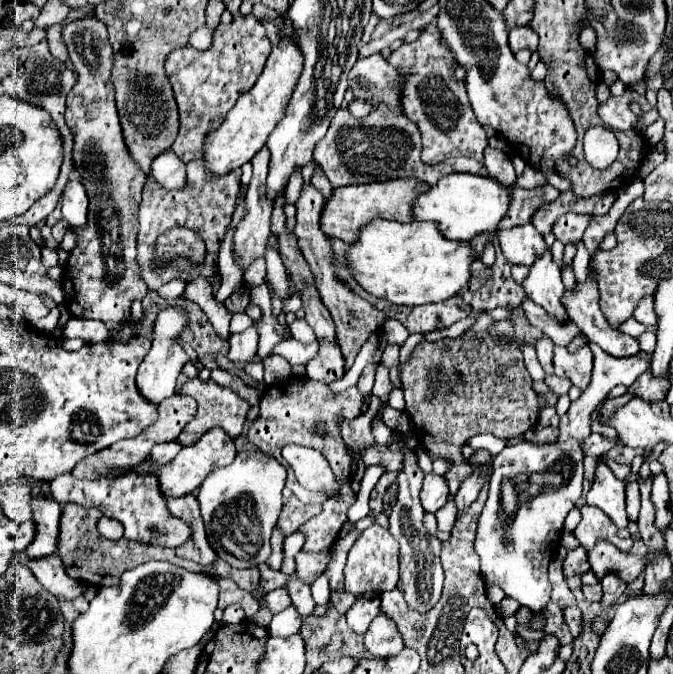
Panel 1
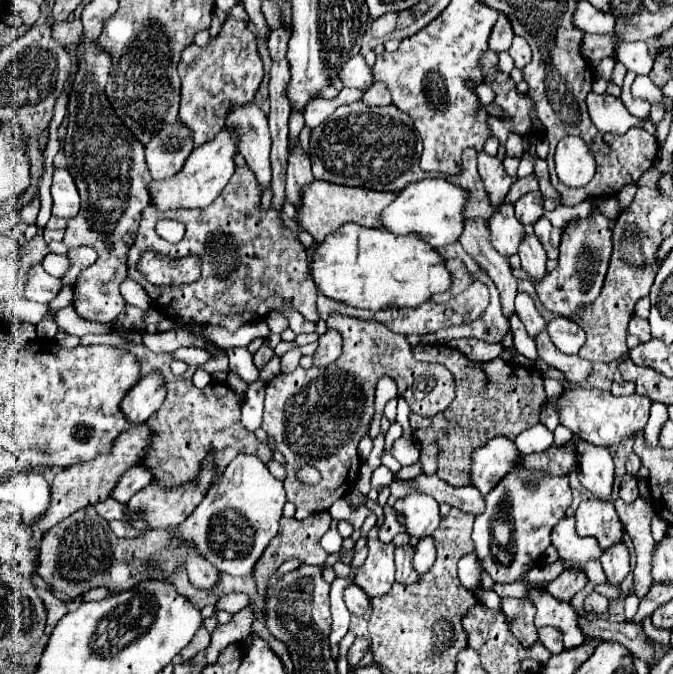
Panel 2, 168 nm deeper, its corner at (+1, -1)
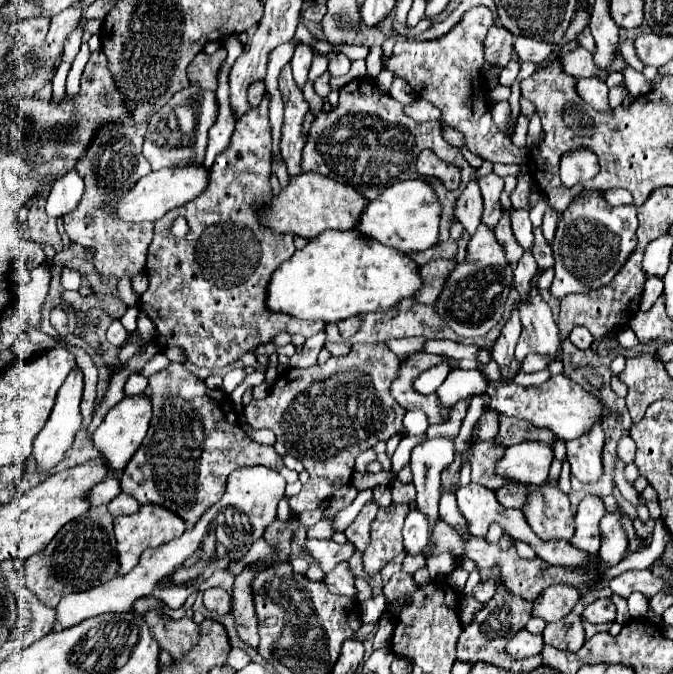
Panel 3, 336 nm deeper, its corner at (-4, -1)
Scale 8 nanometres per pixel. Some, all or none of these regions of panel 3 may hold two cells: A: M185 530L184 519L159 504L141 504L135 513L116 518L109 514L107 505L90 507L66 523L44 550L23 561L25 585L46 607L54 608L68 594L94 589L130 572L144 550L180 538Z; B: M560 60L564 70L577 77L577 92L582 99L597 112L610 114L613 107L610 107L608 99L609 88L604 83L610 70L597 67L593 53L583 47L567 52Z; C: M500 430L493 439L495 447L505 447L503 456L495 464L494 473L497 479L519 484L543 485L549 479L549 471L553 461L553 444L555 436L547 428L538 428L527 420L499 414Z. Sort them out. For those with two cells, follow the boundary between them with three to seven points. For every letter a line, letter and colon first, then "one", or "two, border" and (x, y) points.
A: two, border (113, 518), (113, 533), (119, 559), (118, 567), (120, 574)
B: two, border (577, 78), (594, 76), (603, 81)
C: two, border (552, 445), (542, 441), (527, 440), (505, 447)

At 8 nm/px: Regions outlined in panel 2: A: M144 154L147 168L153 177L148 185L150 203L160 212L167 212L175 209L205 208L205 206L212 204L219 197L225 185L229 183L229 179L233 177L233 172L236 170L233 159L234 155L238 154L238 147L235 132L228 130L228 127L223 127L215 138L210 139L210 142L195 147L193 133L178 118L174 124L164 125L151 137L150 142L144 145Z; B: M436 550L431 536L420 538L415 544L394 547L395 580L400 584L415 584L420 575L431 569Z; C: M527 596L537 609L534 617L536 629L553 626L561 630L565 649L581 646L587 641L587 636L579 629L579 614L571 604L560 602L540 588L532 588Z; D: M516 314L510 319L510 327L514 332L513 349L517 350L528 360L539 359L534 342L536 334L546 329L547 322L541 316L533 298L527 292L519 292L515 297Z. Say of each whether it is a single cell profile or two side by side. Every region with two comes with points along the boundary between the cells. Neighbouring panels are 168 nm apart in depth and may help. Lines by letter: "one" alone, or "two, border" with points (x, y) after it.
A: two, border (196, 147), (184, 160), (184, 164), (171, 176), (164, 176), (161, 179), (153, 178)
B: two, border (413, 544), (413, 566), (420, 574)
C: one
D: two, border (516, 313), (526, 331), (533, 338)

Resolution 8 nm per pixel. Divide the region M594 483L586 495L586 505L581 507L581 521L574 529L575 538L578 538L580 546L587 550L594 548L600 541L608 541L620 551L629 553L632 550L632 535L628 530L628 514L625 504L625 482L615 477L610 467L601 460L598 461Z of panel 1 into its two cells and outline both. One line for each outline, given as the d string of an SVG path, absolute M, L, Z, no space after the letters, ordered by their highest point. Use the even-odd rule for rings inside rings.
M598 461L594 483L586 495L586 504L600 508L620 529L630 523L625 504L625 482L615 477L610 467Z
M586 504L580 511L581 521L573 534L582 548L589 550L600 541L608 541L624 553L631 552L633 541L628 528L620 529L614 525L610 517L598 507Z

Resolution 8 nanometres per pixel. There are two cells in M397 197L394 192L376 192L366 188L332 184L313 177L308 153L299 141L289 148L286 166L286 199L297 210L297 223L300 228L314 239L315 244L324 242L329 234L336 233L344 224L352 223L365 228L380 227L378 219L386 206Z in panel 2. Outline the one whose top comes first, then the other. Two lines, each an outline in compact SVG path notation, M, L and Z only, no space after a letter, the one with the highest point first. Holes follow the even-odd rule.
M299 141L289 148L288 166L286 166L286 199L298 207L303 186L315 180L308 153Z
M315 179L311 184L303 186L300 192L299 205L296 207L297 223L302 230L309 232L315 244L320 244L344 224L358 224L365 228L380 227L378 219L381 212L396 197L397 193L394 192L376 192Z

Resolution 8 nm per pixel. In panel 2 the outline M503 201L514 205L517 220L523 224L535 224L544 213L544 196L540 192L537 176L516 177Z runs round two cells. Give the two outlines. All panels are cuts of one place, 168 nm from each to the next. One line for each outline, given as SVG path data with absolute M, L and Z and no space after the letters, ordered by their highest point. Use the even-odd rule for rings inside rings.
M531 174L522 178L516 177L509 189L509 193L506 194L506 198L503 201L513 204L521 196L524 196L524 194L534 191L540 191L540 182L537 176Z
M540 191L529 192L517 199L514 205L514 211L517 220L523 224L535 224L544 213L544 196Z

